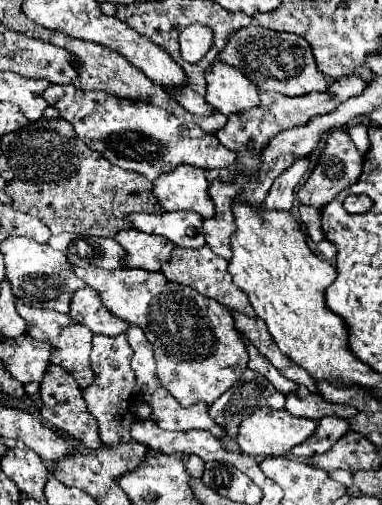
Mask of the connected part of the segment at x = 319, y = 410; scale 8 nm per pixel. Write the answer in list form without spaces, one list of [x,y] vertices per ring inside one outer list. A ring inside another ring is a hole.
[[[298,386],[298,390],[294,394],[286,396],[286,410],[294,416],[302,416],[302,418],[312,418],[312,420],[320,420],[324,416],[338,416],[338,418],[350,418],[356,416],[358,410],[346,404],[332,404],[328,400],[324,400],[318,394],[308,392],[306,386]]]

